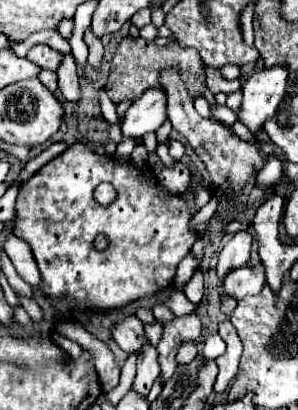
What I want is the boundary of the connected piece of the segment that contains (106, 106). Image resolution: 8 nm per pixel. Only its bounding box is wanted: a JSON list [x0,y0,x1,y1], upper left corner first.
[99,88,119,124]

